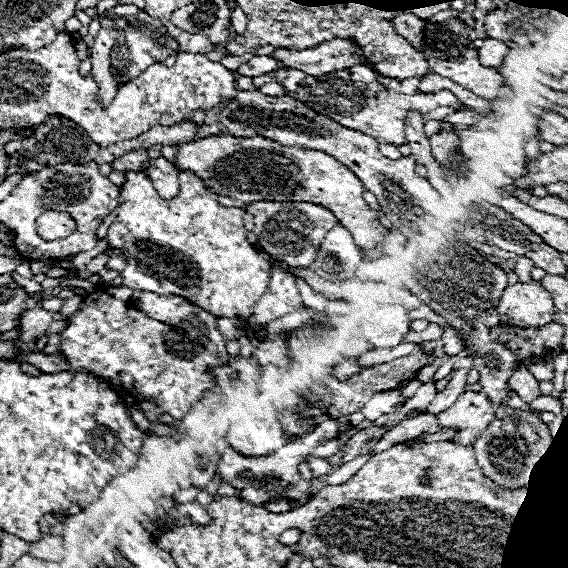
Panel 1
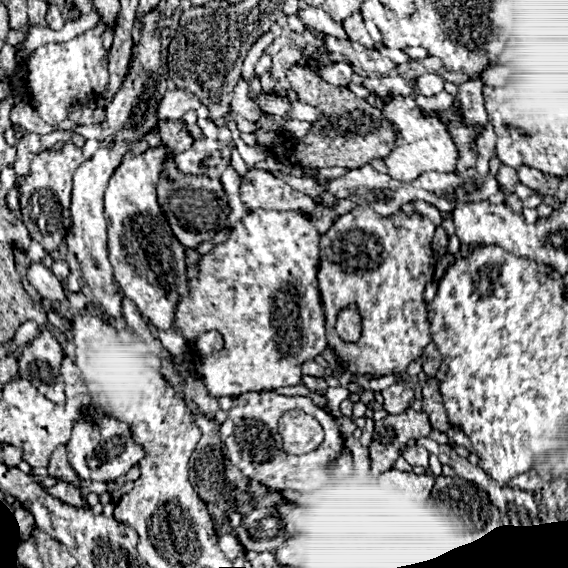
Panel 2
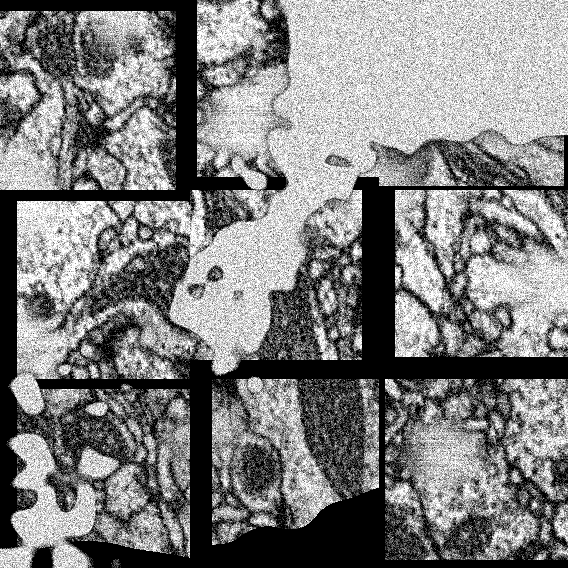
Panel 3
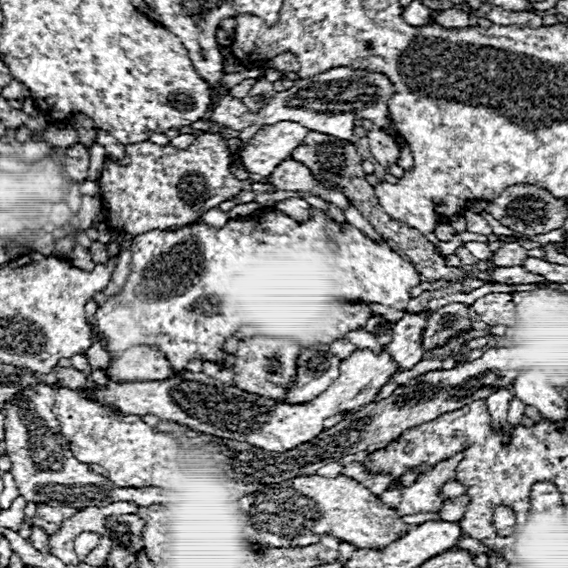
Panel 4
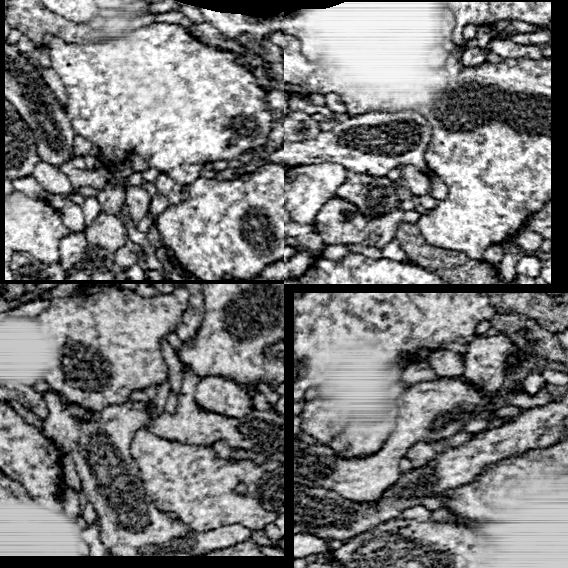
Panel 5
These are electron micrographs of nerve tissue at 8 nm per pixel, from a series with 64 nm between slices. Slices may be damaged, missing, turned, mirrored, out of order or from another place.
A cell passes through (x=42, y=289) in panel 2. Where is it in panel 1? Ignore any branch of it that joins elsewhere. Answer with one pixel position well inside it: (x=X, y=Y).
(x=257, y=65)

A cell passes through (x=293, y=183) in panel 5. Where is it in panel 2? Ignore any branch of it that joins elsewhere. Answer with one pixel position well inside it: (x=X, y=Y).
(x=426, y=148)

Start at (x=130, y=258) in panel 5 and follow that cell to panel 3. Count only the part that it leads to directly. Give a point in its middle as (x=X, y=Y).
(x=413, y=400)

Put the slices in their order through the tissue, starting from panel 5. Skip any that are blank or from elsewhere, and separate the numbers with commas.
5, 4, 3, 1, 2

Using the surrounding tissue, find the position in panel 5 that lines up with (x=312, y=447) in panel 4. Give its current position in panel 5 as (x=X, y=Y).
(x=398, y=488)

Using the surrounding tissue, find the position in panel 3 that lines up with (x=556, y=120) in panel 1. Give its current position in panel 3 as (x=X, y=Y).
(x=478, y=336)

